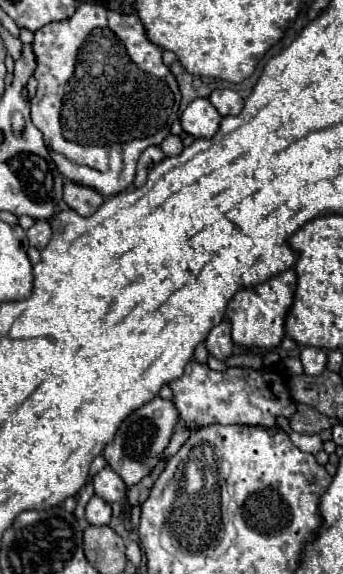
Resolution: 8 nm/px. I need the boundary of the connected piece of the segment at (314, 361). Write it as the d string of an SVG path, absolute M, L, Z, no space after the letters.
M304 347L300 353L300 361L304 367L304 373L308 375L318 375L324 371L326 367L326 351L318 349L318 347Z

